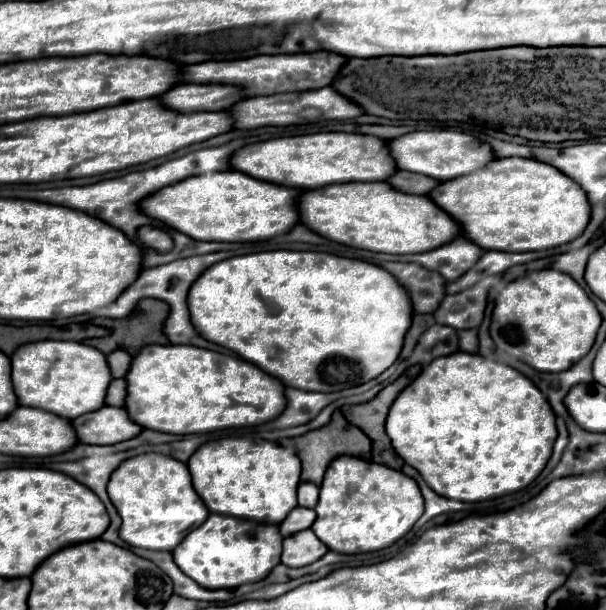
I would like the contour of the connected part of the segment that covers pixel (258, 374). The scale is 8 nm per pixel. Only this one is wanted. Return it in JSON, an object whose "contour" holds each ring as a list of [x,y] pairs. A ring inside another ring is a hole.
{"contour":[[[144,346],[134,358],[130,372],[126,374],[128,398],[126,410],[130,418],[144,420],[138,422],[142,428],[168,432],[168,434],[206,434],[214,430],[240,428],[240,426],[258,426],[278,418],[286,408],[284,386],[276,382],[274,376],[264,374],[252,362],[246,362],[236,356],[226,356],[220,352],[194,348],[194,346]]]}

